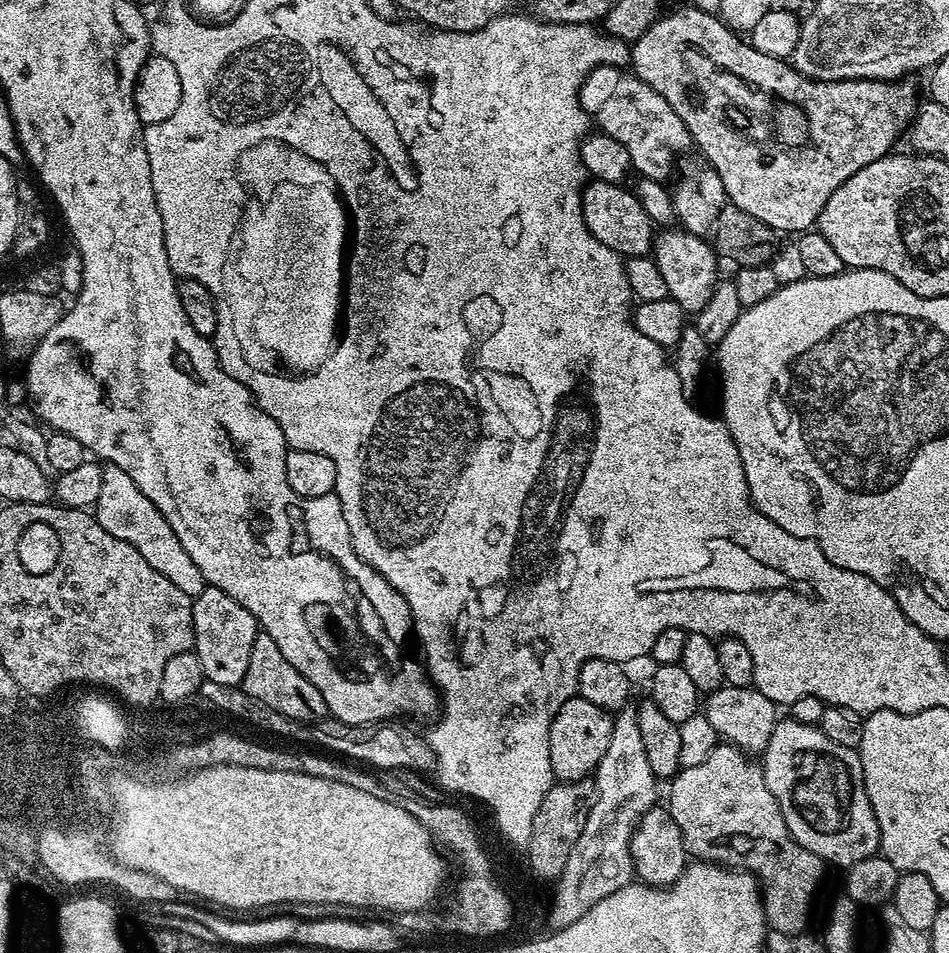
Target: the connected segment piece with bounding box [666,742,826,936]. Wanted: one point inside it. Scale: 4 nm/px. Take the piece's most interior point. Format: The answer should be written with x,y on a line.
727,815

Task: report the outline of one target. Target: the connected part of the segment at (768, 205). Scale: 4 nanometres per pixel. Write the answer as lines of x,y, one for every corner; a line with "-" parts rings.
686,6
686,8
676,8
673,12
665,11
659,20
656,20
637,38
630,48
630,68
631,71
641,80
646,82
670,106
674,106
674,114
682,118
682,122
688,128
689,134
692,135
692,144
700,147
699,155
712,167
722,178
722,186
726,186
728,203
738,206
738,210
746,210
746,214
751,214
753,218
758,218
758,222
766,222
778,234
792,232
799,234
809,231
819,221
822,210
826,202
830,202
830,194
850,178
850,174
858,174
862,166
870,166
878,158
889,155
896,144
896,139
900,136
900,131
904,127
913,123
918,99
916,100
916,88
911,84
911,79
901,78
898,80
811,80
810,77
804,76
797,72
787,59
770,54
762,54
747,39
741,38
733,32
719,15
704,13
702,10

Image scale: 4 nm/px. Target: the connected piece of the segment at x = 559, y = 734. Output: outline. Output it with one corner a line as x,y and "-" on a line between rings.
579,694
571,696
554,714
554,722
550,726
550,766
553,777
560,782
571,782
591,777
599,766
599,760
606,754
609,745
613,717
604,708
594,706
594,702
586,702

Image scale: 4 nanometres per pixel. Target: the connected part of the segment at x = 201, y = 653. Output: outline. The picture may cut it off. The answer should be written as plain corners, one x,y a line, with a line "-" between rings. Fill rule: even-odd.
206,586
192,601
192,625
196,639
194,651
202,662
205,677
231,688
243,685
246,666
250,666
250,649
258,631
254,614
234,602
230,594

